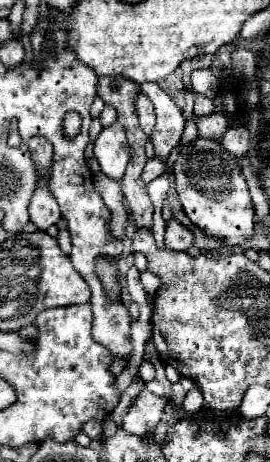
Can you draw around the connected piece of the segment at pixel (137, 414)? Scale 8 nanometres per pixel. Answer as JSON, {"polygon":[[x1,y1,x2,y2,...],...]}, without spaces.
{"polygon":[[148,390,140,392,134,406,130,408,130,412,124,416,124,430,128,434,136,434,136,436,148,436,152,434,162,418,162,410,168,404,166,398,160,398]]}

